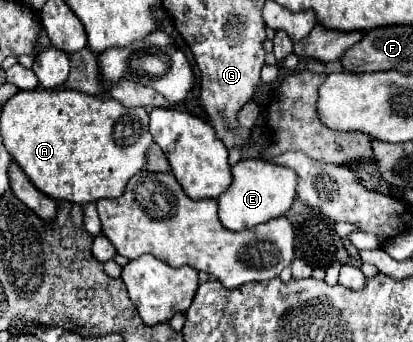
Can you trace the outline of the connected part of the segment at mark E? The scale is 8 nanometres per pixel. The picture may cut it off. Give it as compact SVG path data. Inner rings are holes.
M239 160L233 168L233 182L225 194L217 198L219 204L219 220L229 230L245 230L255 228L271 218L285 216L297 196L297 174L291 168L277 166L265 160Z

